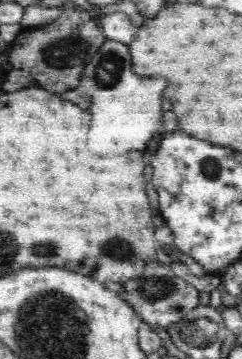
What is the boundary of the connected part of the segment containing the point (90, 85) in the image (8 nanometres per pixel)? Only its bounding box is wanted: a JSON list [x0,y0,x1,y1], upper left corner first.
[79,39,168,155]

